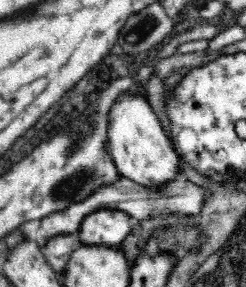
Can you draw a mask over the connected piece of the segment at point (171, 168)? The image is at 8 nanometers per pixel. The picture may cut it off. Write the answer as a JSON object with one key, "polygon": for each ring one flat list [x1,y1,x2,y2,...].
{"polygon":[[122,85,120,88,118,88,118,95,117,98,114,100,114,103,112,104,112,107,109,109,108,115,107,115,107,143,109,148,109,153,112,156,114,165,118,168,118,172,120,172,121,176,127,177,128,179,131,179,132,181,144,185,146,188,157,188,159,185,168,183,169,181,172,181,179,177,178,173,180,173,180,167,181,167,181,160,180,156,173,150,172,144,170,143,170,140,168,139,168,135,164,132,164,129,162,128,162,123,160,123,160,119,156,116,156,113,154,113,154,109,150,106,150,103,148,102,148,99,146,98,145,94,134,94,134,92,126,92,127,86,125,85,125,90,122,88]]}

